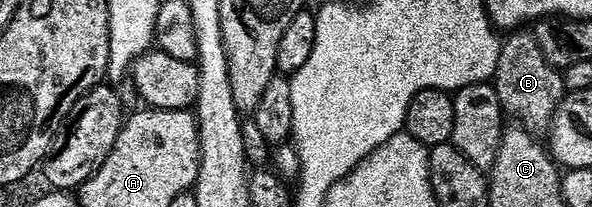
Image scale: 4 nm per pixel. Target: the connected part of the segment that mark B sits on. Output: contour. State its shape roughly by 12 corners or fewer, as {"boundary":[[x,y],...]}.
{"boundary":[[512,31],[493,64],[504,109],[547,118],[564,98],[560,69],[534,31]]}

